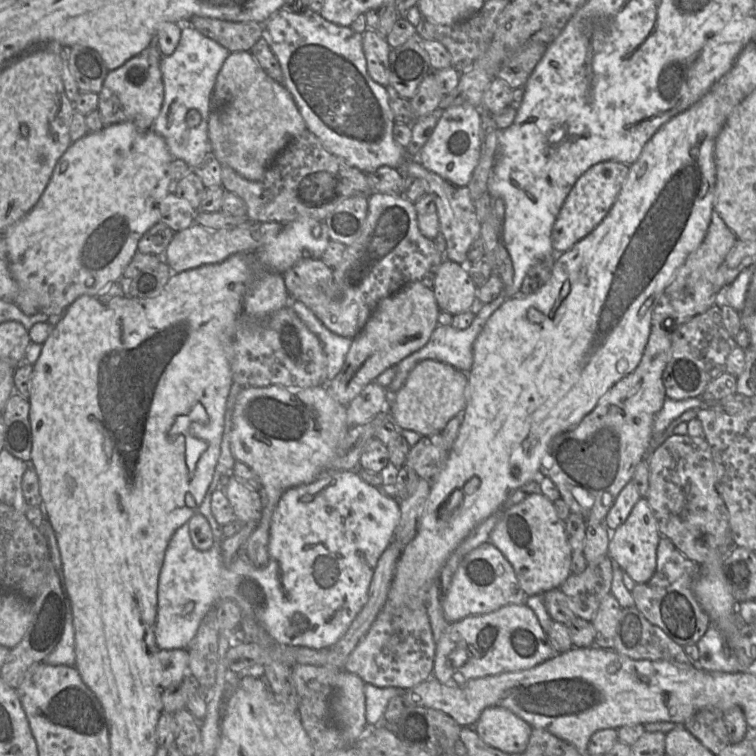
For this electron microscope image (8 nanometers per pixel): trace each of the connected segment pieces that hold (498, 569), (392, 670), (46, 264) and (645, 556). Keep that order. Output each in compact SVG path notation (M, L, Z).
M488 541L463 557L441 599L441 607L445 619L454 623L469 616L489 614L506 605L525 603L526 597L512 565L502 552Z
M384 605L369 631L344 664L344 670L378 687L412 688L433 676L436 642L425 605L395 608Z
M122 122L103 127L98 132L88 132L72 142L56 163L52 176L35 206L21 220L10 226L2 235L8 247L10 272L17 283L14 304L26 315L44 313L56 315L64 312L81 295L97 296L110 284L120 281L123 272L138 251L141 237L160 221L160 203L169 193L173 193L174 183L169 176L169 167L174 157L170 154L165 140L154 130L140 131L132 122Z
M641 497L627 520L610 533L608 555L636 584L646 583L656 571L657 548L660 537L657 520L649 503Z

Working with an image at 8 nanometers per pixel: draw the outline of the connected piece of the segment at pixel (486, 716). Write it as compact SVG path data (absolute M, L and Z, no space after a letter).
M491 706L482 711L474 729L486 744L516 754L527 748L533 728L511 710Z

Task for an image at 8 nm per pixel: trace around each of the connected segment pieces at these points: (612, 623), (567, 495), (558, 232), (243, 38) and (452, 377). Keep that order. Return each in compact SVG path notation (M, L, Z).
M612 593L603 598L595 617L591 621L596 647L613 649L621 609L622 607Z
M651 326L641 361L635 370L615 383L574 428L558 434L549 445L549 454L543 460L539 477L551 479L570 512L580 516L586 526L604 522L619 493L632 480L637 465L647 460L652 450L654 418L666 398L662 374L670 359L671 333Z
M601 161L585 170L566 196L554 221L551 242L554 253L563 253L592 232L606 217L621 192L630 165L618 161Z
M193 16L187 24L225 47L230 53L249 51L263 37L263 23L256 21L232 22Z
M424 359L418 362L409 372L403 386L395 394L389 395L387 407L390 418L399 430L413 430L422 436L440 434L450 419L463 413L466 405L467 383L467 374L456 369L449 363L433 359Z

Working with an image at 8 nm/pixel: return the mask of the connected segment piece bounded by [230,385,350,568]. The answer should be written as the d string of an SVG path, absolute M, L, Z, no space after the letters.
M278 385L243 388L234 407L230 448L235 461L249 466L259 476L262 484L262 516L245 545L245 556L254 567L263 568L269 563L270 524L282 495L290 488L310 484L327 474L328 461L349 428L347 406L334 398L327 385L305 389Z

